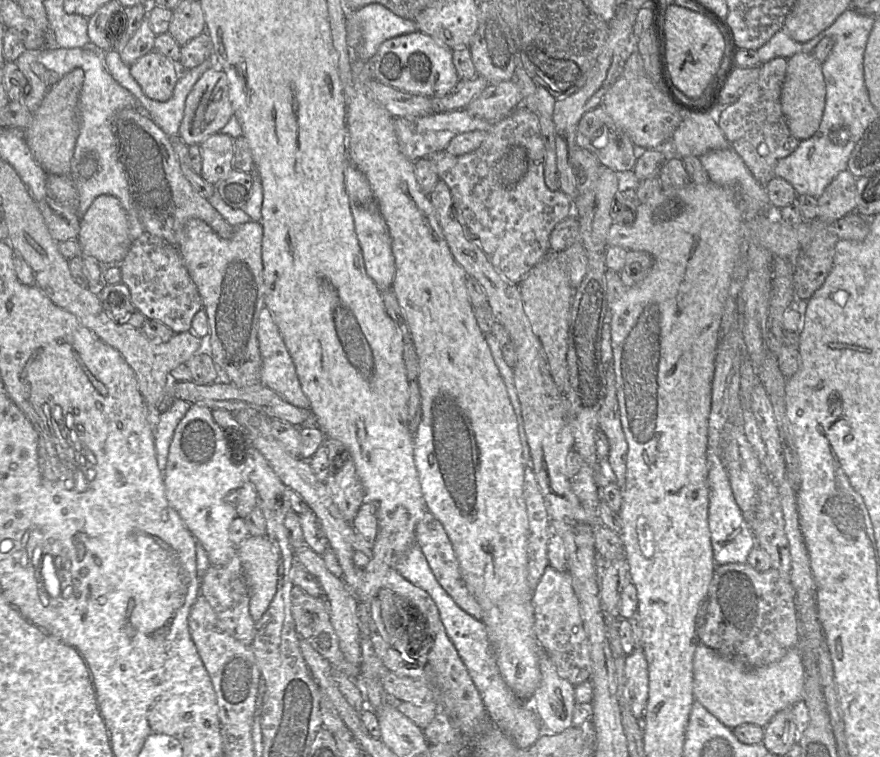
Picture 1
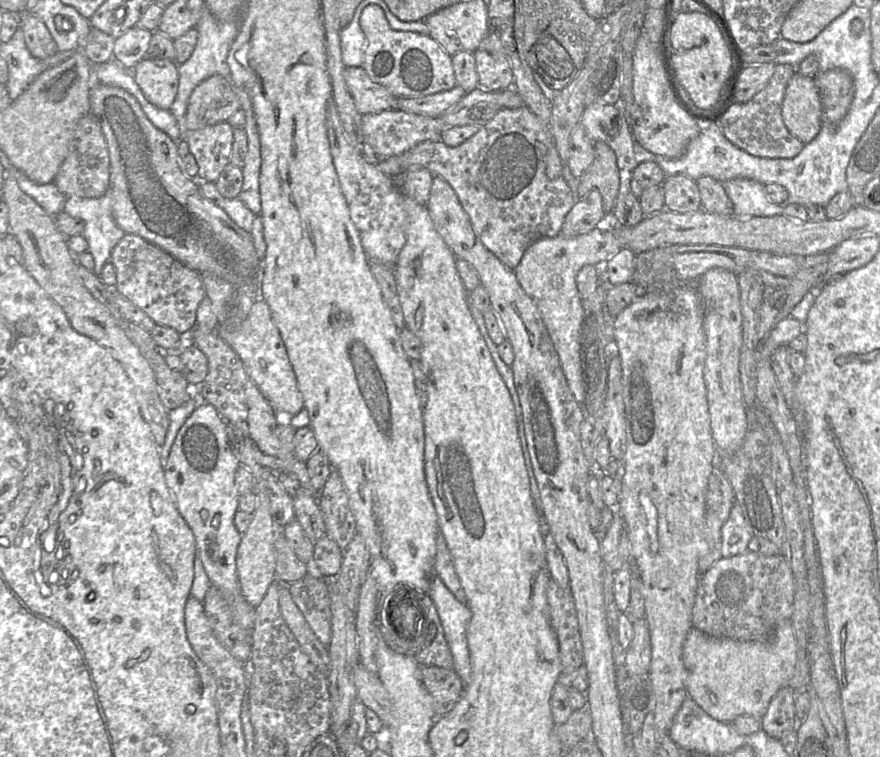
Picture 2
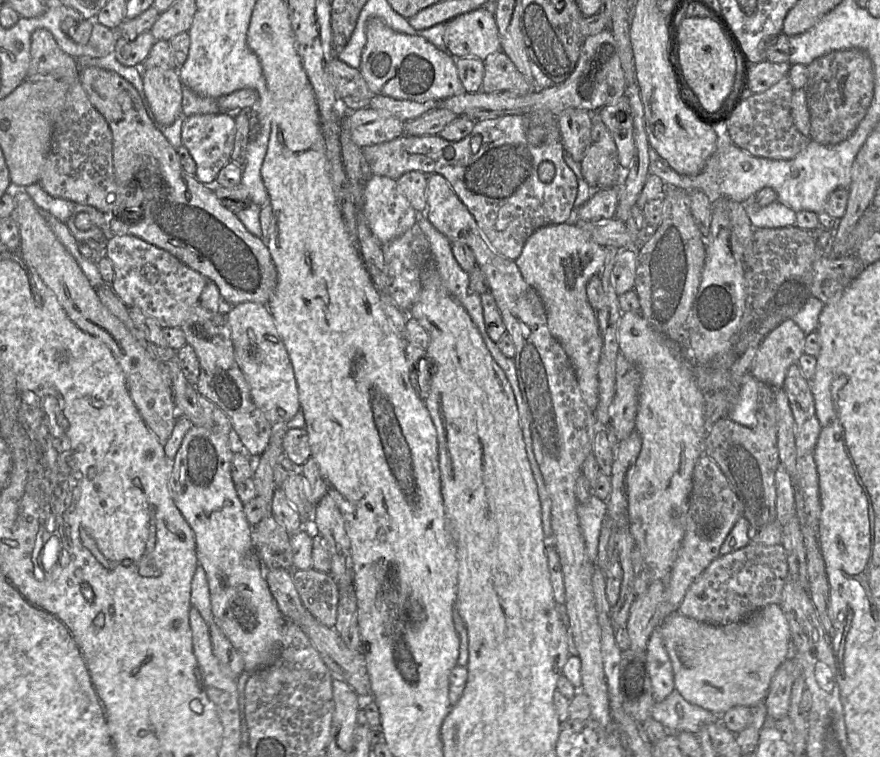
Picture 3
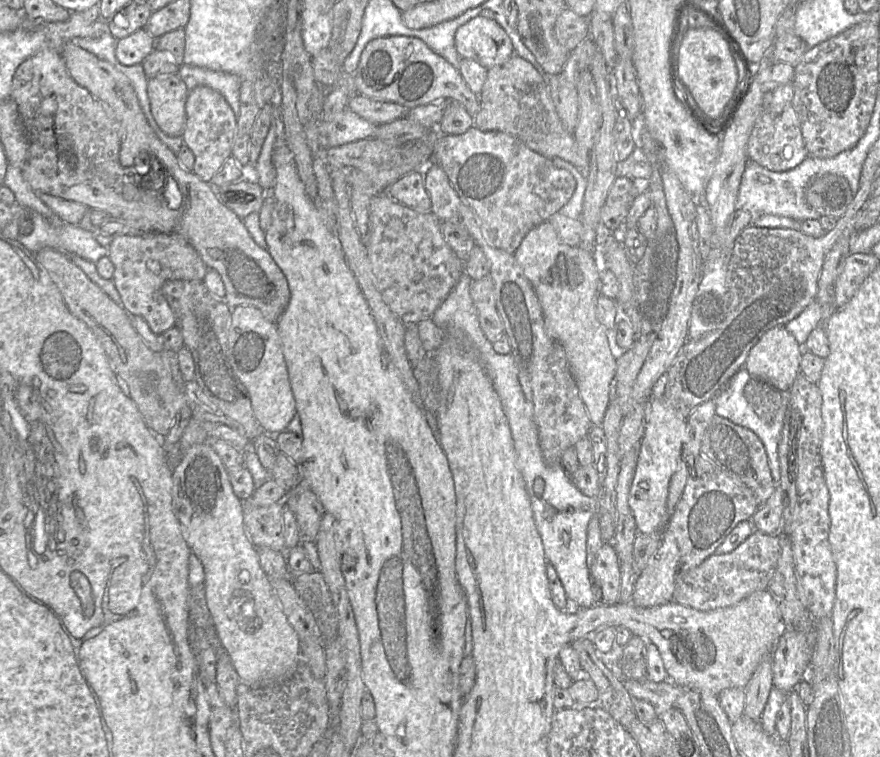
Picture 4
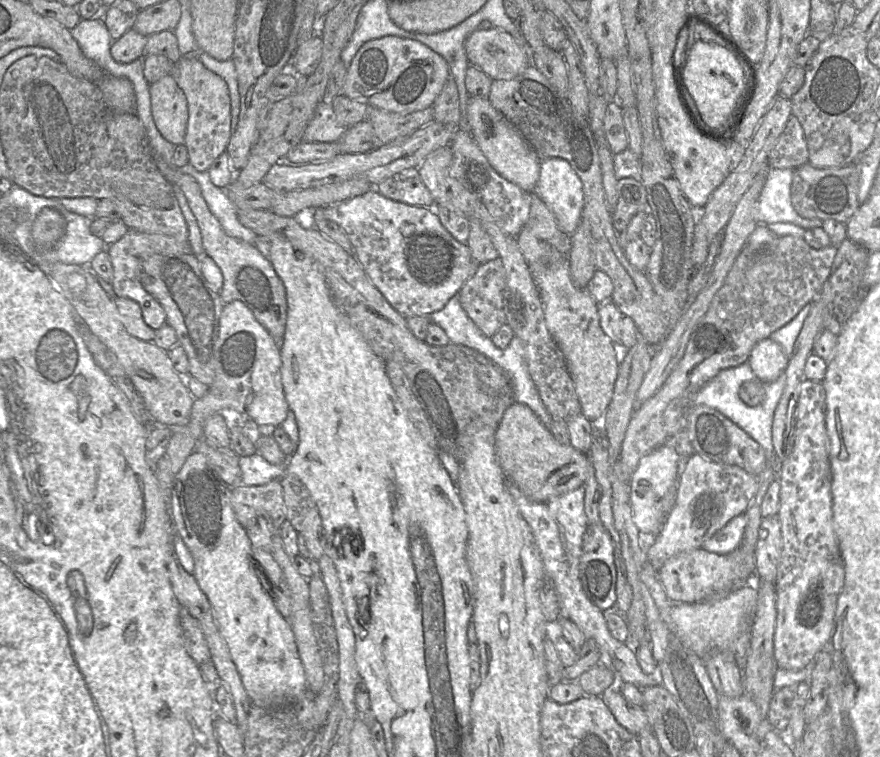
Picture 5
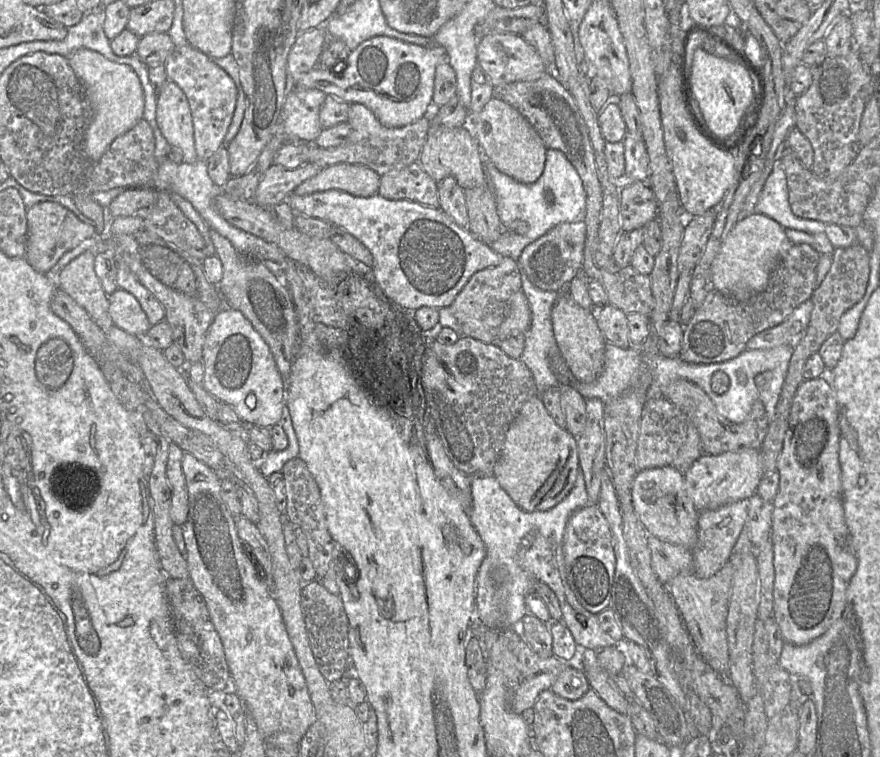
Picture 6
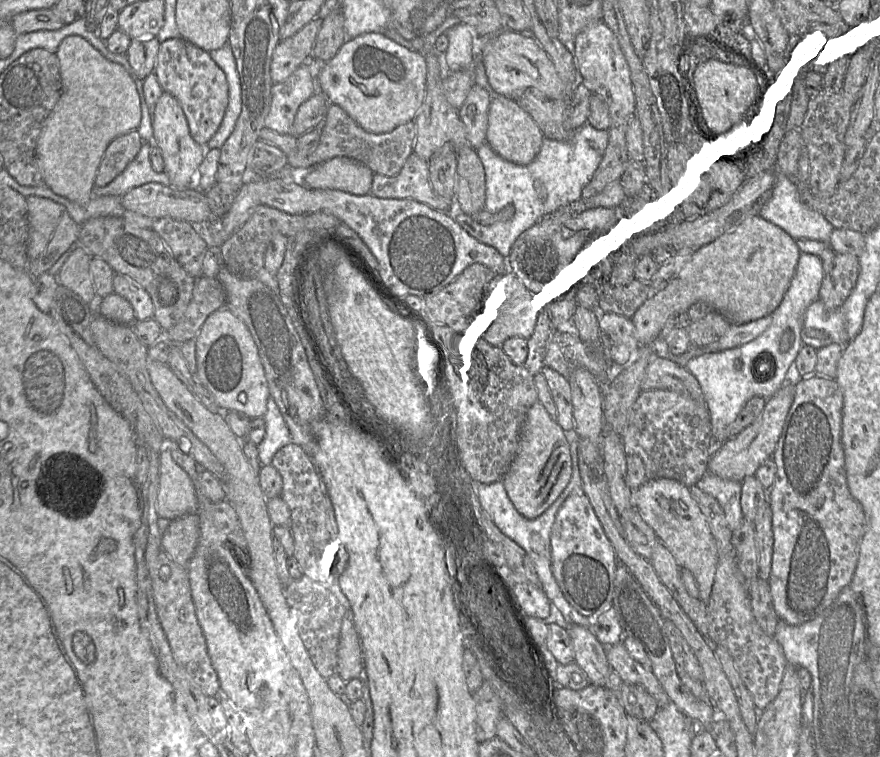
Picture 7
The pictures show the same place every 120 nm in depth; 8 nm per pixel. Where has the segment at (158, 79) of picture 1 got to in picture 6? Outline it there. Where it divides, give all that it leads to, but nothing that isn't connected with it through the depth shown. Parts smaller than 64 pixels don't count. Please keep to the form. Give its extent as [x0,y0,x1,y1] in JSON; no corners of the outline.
[155,80,197,163]

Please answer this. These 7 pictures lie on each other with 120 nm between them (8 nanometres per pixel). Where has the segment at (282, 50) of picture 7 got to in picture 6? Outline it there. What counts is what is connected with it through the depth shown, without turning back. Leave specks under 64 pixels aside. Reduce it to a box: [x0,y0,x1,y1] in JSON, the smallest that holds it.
[287,26,328,77]

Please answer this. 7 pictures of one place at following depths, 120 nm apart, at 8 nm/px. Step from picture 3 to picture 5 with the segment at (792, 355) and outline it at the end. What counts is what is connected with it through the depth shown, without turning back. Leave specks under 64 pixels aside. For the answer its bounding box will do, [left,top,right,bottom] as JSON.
[748,338,789,383]

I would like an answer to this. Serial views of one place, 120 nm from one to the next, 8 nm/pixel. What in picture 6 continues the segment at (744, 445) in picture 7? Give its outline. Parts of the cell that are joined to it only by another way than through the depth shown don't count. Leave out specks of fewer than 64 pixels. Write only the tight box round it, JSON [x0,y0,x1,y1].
[684,448,763,512]

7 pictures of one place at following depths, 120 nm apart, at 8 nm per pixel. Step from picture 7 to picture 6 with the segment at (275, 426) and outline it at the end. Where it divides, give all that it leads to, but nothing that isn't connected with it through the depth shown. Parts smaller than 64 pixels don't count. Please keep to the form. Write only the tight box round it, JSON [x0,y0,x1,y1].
[252,404,298,478]

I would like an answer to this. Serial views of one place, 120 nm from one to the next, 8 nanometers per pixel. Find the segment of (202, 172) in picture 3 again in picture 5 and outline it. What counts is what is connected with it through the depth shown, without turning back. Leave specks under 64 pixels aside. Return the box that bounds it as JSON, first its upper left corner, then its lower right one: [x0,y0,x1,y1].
[171,55,231,172]

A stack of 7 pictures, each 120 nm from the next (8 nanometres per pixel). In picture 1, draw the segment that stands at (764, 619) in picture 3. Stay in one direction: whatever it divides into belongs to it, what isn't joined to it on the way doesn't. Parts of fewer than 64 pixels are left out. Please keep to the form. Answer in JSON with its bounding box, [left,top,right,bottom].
[693,642,804,729]

